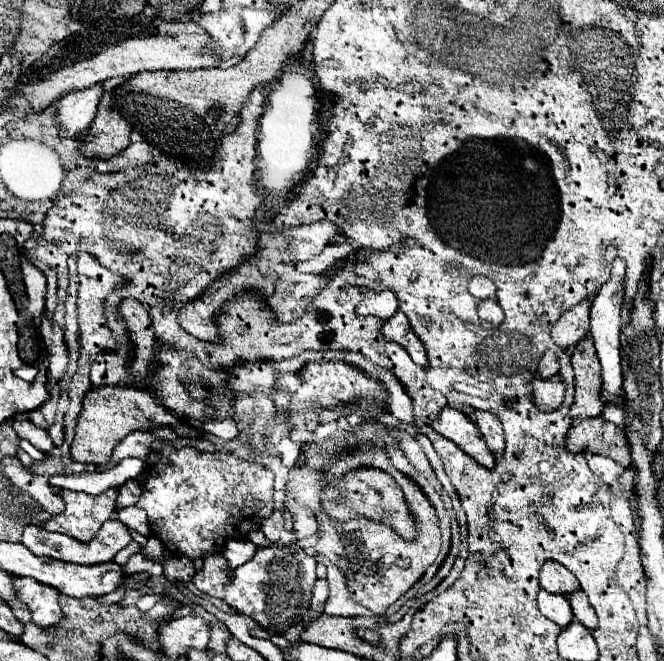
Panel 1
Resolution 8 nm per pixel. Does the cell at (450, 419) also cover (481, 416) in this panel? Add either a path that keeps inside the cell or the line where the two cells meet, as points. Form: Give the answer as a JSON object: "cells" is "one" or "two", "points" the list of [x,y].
{"cells":"two","points":[[471,417],[478,424],[482,437],[496,459]]}

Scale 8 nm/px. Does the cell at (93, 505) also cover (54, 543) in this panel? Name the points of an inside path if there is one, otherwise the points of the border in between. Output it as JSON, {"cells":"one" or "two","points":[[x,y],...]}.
{"cells":"two","points":[[42,526],[45,530],[49,530],[49,532],[66,534],[75,540],[89,543],[101,529],[101,526],[113,517]]}

